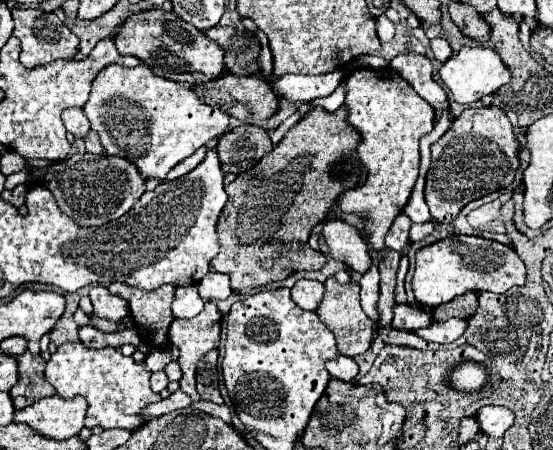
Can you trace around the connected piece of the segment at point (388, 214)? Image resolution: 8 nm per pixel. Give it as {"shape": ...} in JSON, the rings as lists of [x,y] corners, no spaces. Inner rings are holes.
{"shape":[[[355,69],[345,81],[349,107],[349,123],[359,129],[361,143],[357,147],[361,163],[367,167],[367,181],[363,187],[349,189],[341,195],[341,207],[345,213],[365,213],[367,237],[363,241],[369,245],[373,265],[359,279],[361,285],[361,307],[371,317],[373,323],[379,321],[377,301],[379,301],[379,251],[385,249],[385,233],[389,231],[393,219],[403,211],[413,191],[415,179],[419,175],[419,139],[433,129],[435,111],[421,99],[415,89],[397,73],[385,69]]]}

